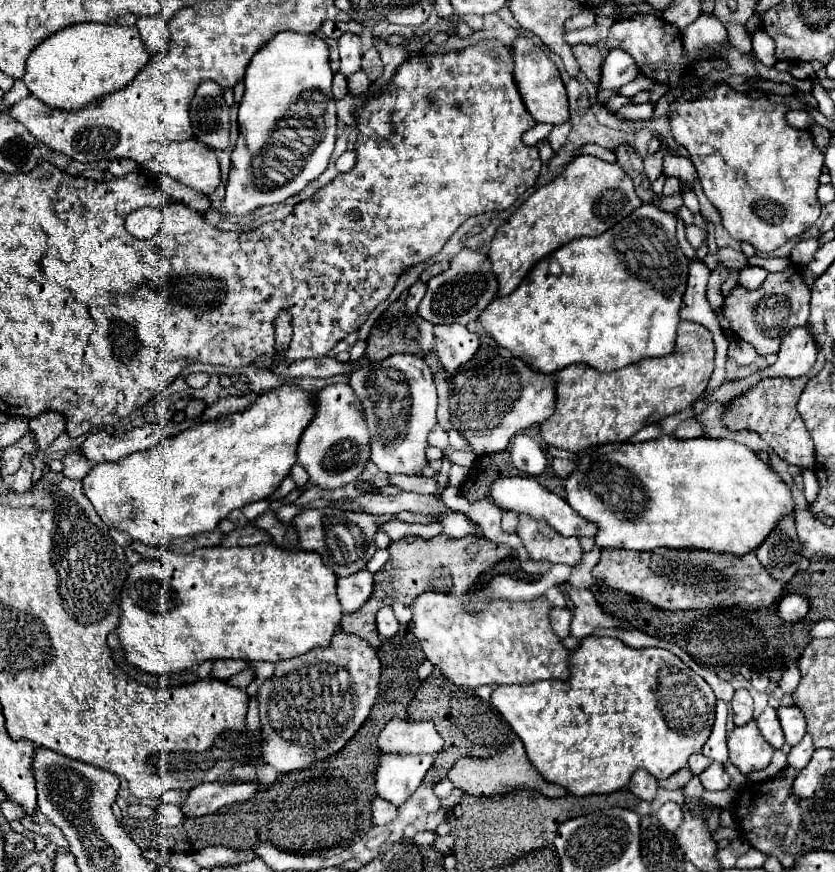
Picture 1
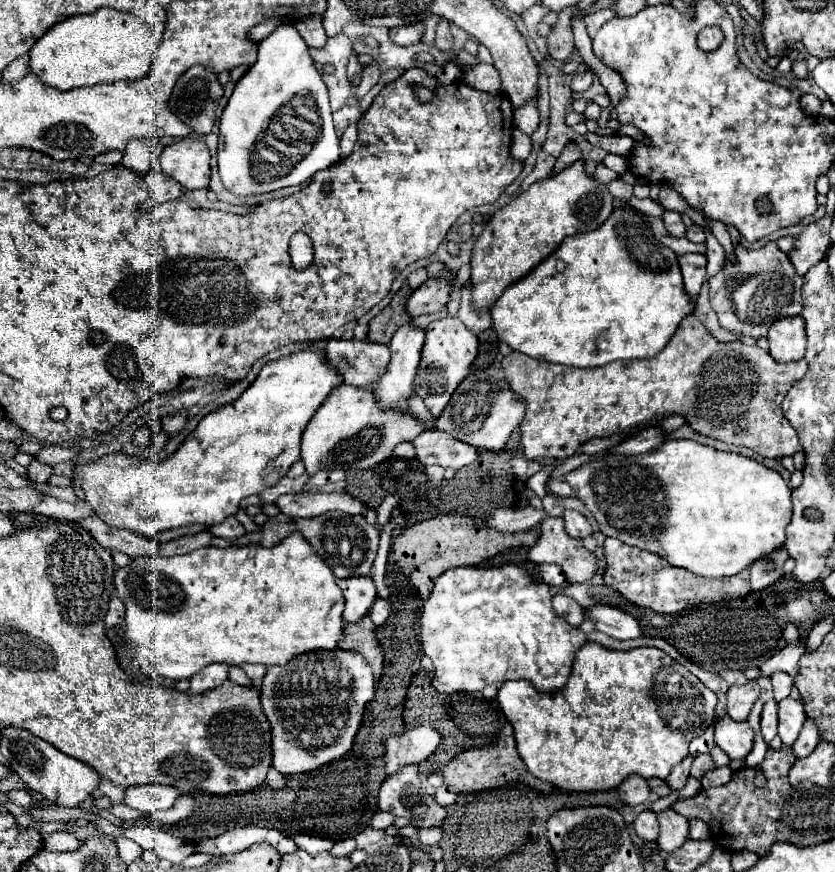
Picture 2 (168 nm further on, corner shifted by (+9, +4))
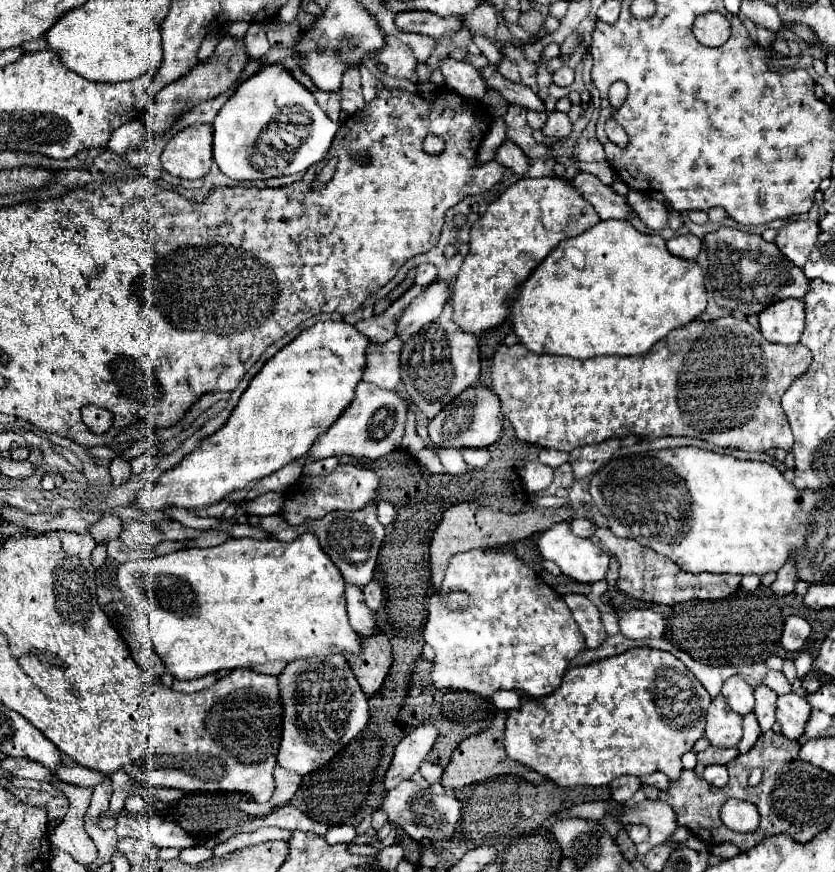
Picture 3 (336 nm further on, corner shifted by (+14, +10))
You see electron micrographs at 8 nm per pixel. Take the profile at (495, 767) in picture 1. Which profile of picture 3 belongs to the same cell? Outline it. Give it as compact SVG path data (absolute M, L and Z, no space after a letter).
M501 711L497 715L497 719L493 721L493 725L473 737L467 737L463 743L459 743L459 747L453 751L451 755L451 761L449 765L445 767L445 773L441 777L441 785L445 789L461 789L465 785L471 785L471 783L477 783L477 781L485 781L489 777L495 777L495 775L517 775L517 777L523 777L525 781L533 783L533 785L541 785L545 781L543 775L535 773L533 769L513 761L507 753L505 753L505 747L503 747L503 733L505 733L505 719L507 719L507 713Z

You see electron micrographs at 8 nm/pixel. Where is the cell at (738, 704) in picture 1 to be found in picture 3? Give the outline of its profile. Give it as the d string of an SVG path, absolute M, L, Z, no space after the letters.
M729 677L723 683L723 691L721 695L725 697L725 701L729 703L729 707L739 713L739 715L747 715L753 711L753 687L743 681L741 677Z

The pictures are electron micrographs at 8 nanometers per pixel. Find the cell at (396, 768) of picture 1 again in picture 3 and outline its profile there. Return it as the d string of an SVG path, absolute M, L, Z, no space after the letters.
M403 781L393 791L385 793L383 809L389 817L389 821L393 825L399 825L411 839L445 841L455 835L463 807L455 795L433 795L429 789L423 789L413 781Z

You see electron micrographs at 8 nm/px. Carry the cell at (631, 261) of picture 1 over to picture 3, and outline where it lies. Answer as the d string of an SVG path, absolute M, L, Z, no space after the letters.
M607 219L607 221L599 221L595 227L591 227L589 231L585 231L573 239L561 241L557 248L549 253L549 257L543 259L543 263L533 271L533 275L521 285L519 299L511 305L511 319L513 319L513 331L519 337L519 343L523 343L529 351L539 353L539 355L547 353L547 355L565 355L565 357L573 357L573 359L589 359L589 357L599 357L599 355L643 355L657 341L661 341L669 331L673 331L681 325L687 325L693 319L697 319L699 315L703 315L705 307L707 307L707 289L705 289L705 281L703 281L703 271L697 261L687 261L687 259L679 259L679 257L671 255L665 247L663 237L639 233L625 219Z

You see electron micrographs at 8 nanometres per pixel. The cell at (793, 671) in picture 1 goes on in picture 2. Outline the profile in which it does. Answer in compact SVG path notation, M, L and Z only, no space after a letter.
M774 673L772 675L772 687L774 687L774 697L776 701L782 701L790 695L794 679L788 673Z

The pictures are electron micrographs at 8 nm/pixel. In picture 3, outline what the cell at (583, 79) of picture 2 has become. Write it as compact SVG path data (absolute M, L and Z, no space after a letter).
M563 65L561 69L557 69L553 73L553 83L559 85L559 87L569 87L573 83L573 69L567 67L567 65Z

